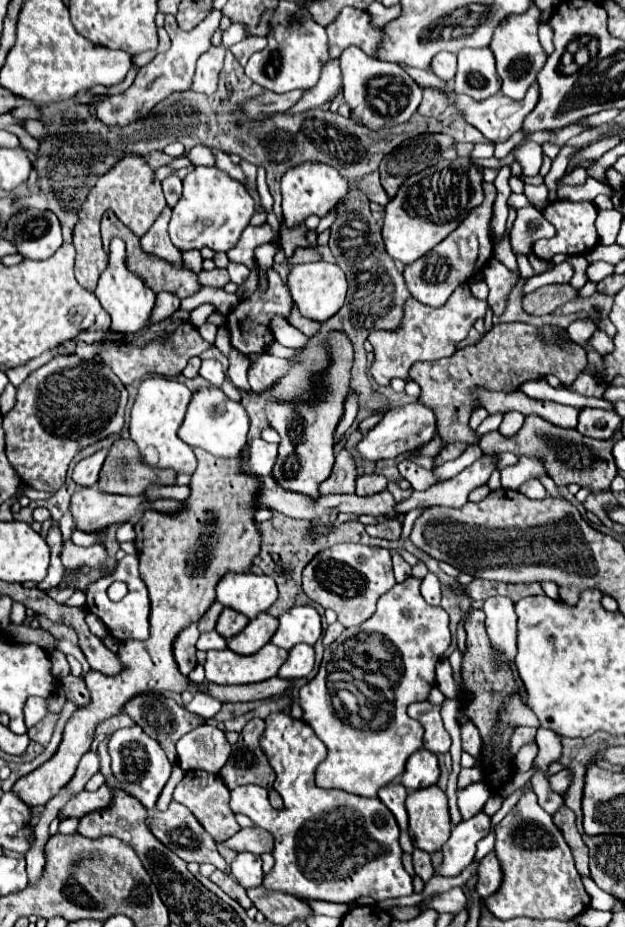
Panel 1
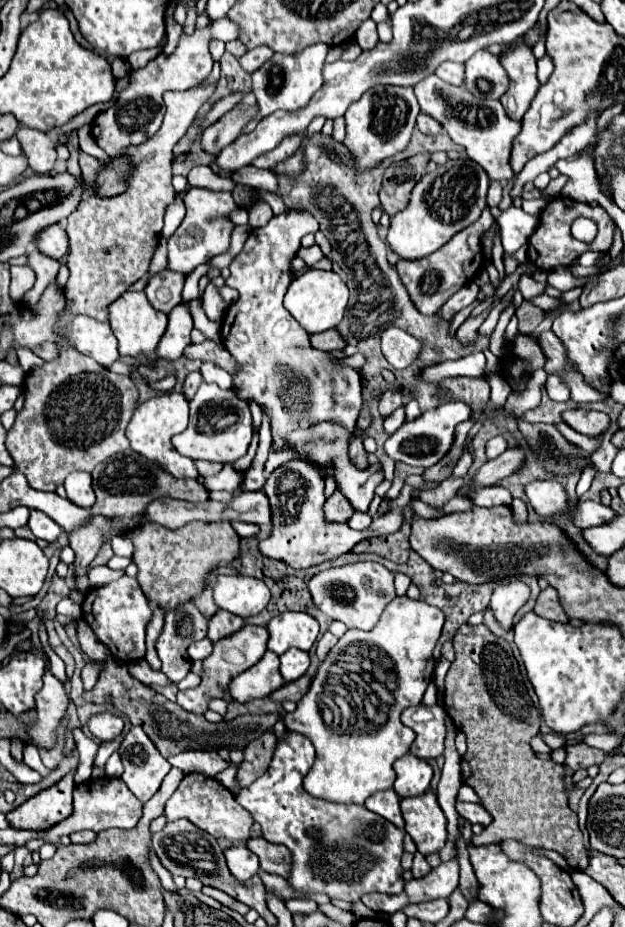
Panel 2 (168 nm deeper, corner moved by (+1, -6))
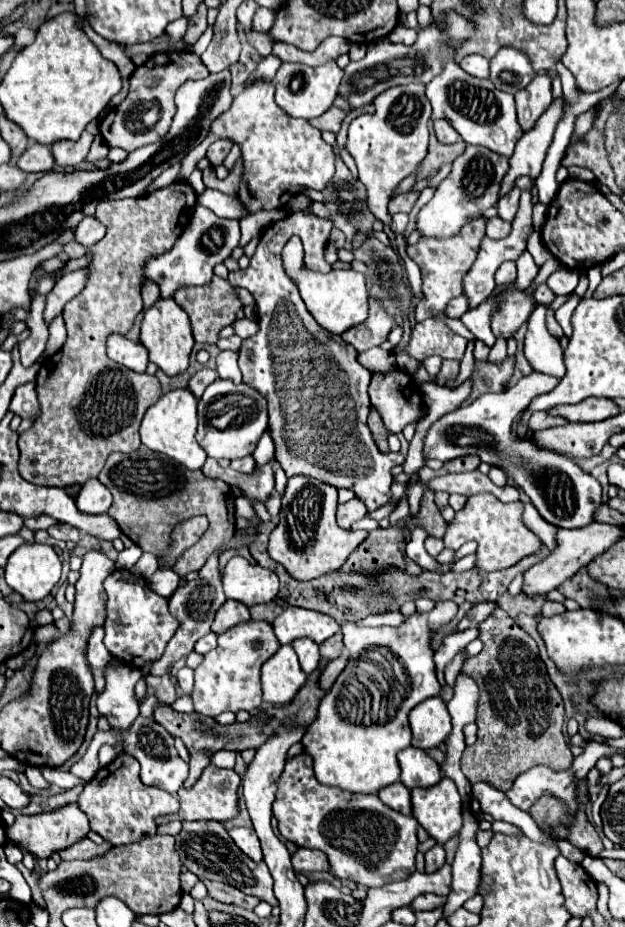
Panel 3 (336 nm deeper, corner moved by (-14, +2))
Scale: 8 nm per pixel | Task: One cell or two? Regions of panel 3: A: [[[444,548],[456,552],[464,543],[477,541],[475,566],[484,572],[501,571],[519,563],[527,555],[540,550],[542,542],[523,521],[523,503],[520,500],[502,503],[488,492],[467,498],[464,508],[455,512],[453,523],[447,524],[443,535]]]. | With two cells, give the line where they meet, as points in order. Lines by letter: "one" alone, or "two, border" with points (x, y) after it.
A: one

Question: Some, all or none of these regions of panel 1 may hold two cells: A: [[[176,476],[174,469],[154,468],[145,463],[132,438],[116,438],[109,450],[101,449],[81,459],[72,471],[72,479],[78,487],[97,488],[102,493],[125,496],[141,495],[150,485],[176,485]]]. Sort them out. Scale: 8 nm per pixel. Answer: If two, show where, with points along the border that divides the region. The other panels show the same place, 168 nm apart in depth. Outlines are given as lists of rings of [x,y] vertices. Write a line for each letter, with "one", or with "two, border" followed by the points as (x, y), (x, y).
A: two, border (107, 450), (94, 485), (95, 487)

